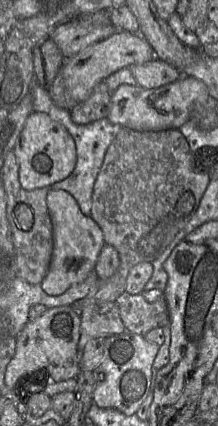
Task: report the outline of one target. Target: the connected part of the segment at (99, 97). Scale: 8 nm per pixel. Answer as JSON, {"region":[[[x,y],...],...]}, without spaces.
{"region":[[[104,80],[98,83],[87,100],[78,103],[70,110],[72,121],[85,125],[95,120],[107,118],[111,110],[112,93]]]}

